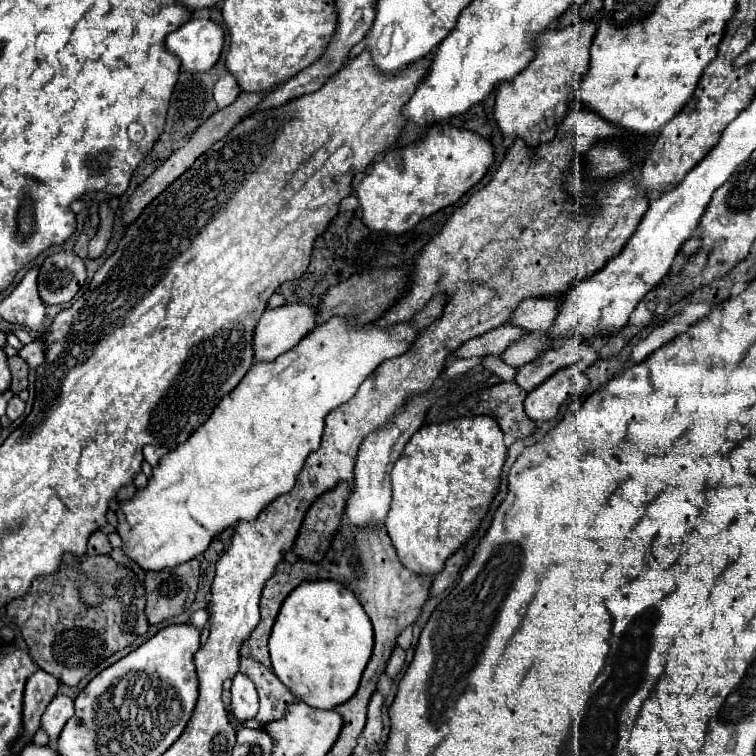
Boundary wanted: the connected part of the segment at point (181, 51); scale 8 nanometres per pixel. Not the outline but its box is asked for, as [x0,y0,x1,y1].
[166,18,224,72]

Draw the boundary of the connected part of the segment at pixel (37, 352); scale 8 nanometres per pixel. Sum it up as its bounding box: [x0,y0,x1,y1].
[18,336,44,368]

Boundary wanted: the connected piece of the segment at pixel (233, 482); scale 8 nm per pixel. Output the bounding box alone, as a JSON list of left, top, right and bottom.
[116,296,446,572]

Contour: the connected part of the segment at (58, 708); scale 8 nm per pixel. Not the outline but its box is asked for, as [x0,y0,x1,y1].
[42,696,74,748]

